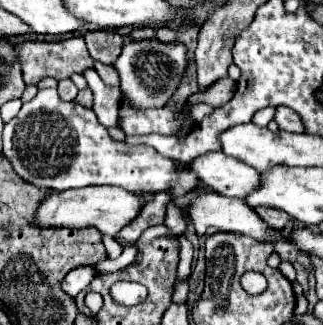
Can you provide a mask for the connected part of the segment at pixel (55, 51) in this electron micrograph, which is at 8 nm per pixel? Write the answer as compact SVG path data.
M72 36L62 42L24 42L16 48L26 84L38 84L48 76L64 80L94 68L94 60L90 58L82 36Z

